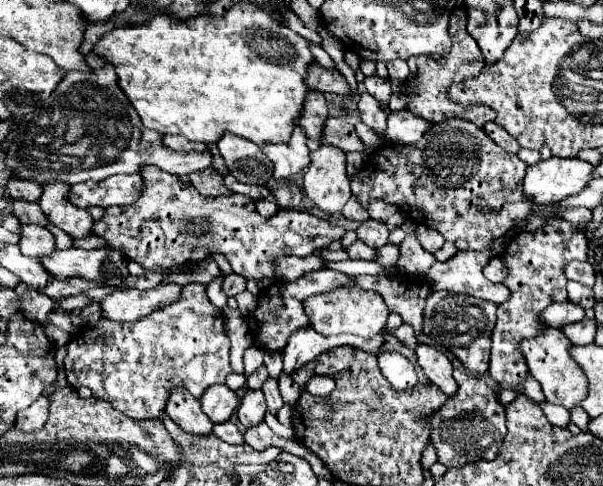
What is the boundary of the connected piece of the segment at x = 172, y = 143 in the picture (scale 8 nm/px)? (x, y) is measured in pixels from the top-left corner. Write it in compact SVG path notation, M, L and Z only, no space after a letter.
M162 135L162 145L174 151L206 151L204 143L192 143L182 135Z

